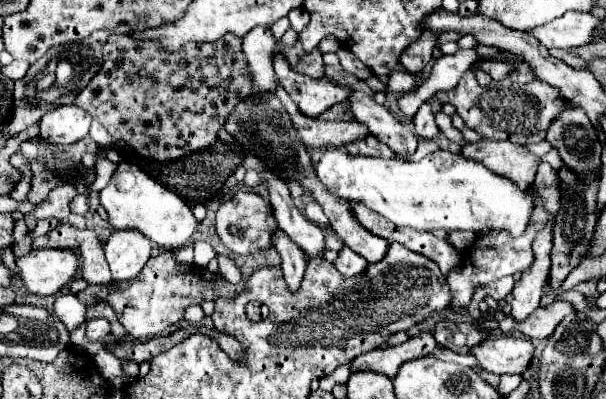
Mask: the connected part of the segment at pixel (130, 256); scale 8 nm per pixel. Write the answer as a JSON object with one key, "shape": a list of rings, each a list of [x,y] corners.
{"shape":[[[116,230],[110,234],[108,242],[104,244],[104,250],[106,250],[106,260],[110,264],[112,280],[124,282],[140,274],[140,270],[150,258],[152,242],[142,234],[136,234],[134,230],[126,232]]]}

